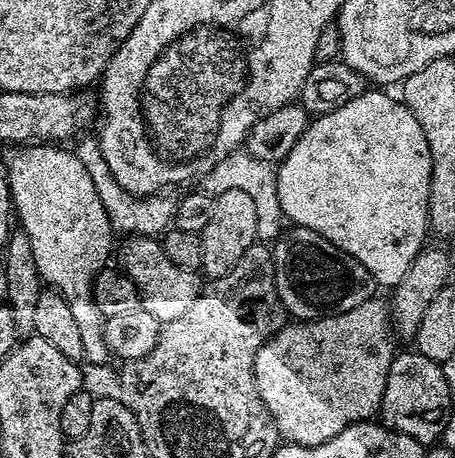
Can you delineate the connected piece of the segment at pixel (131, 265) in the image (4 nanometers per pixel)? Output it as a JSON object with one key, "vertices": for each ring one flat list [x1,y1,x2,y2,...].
{"vertices":[[142,234,133,238,125,241,124,248,120,251,120,259,124,262,124,274,131,277,138,289,141,308,162,325,187,315,190,305,194,305,196,296,202,290,202,283,195,279,197,276,193,272,174,265,174,261,166,257,164,244,159,238,148,238]]}

